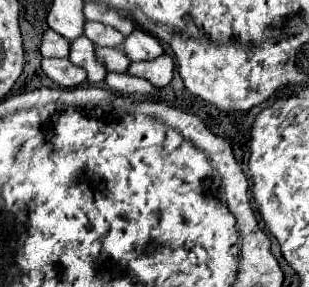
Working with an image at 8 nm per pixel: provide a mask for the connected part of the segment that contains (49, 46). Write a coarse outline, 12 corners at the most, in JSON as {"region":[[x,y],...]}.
{"region":[[55,31],[41,43],[43,57],[69,57],[71,43]]}

